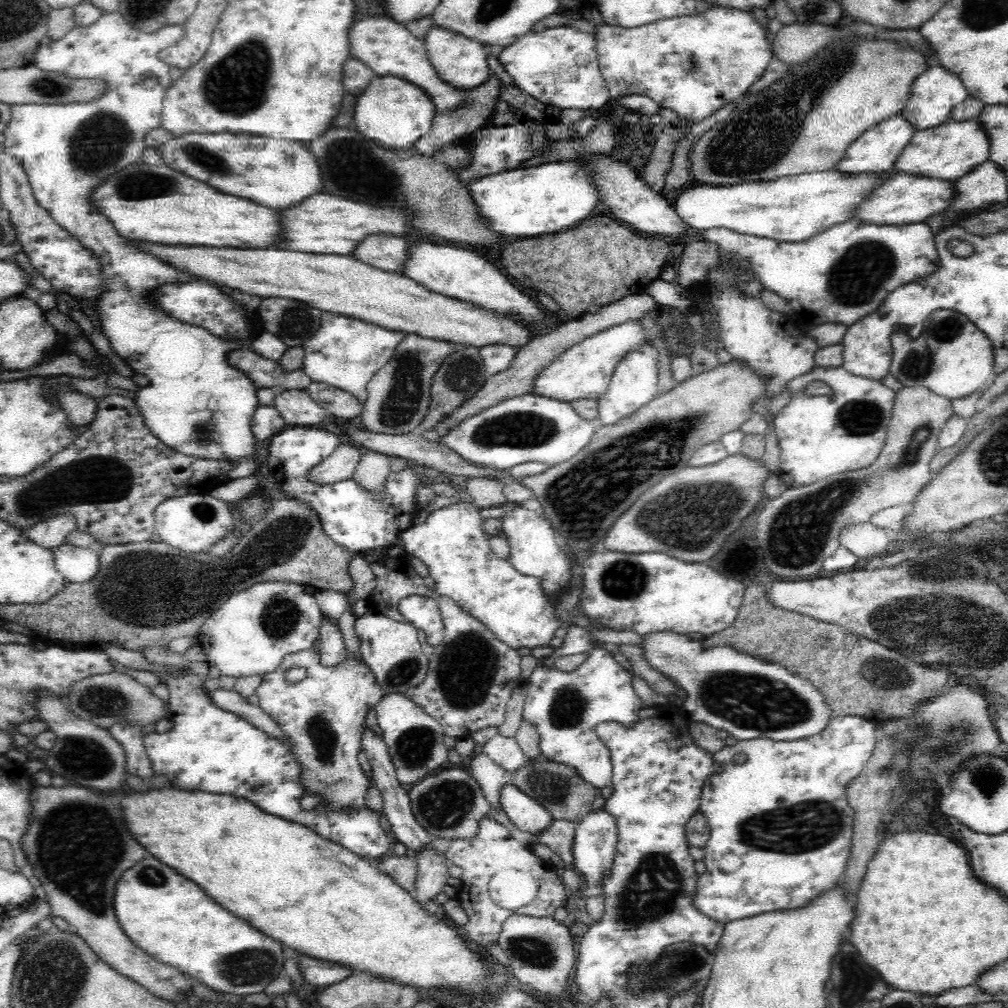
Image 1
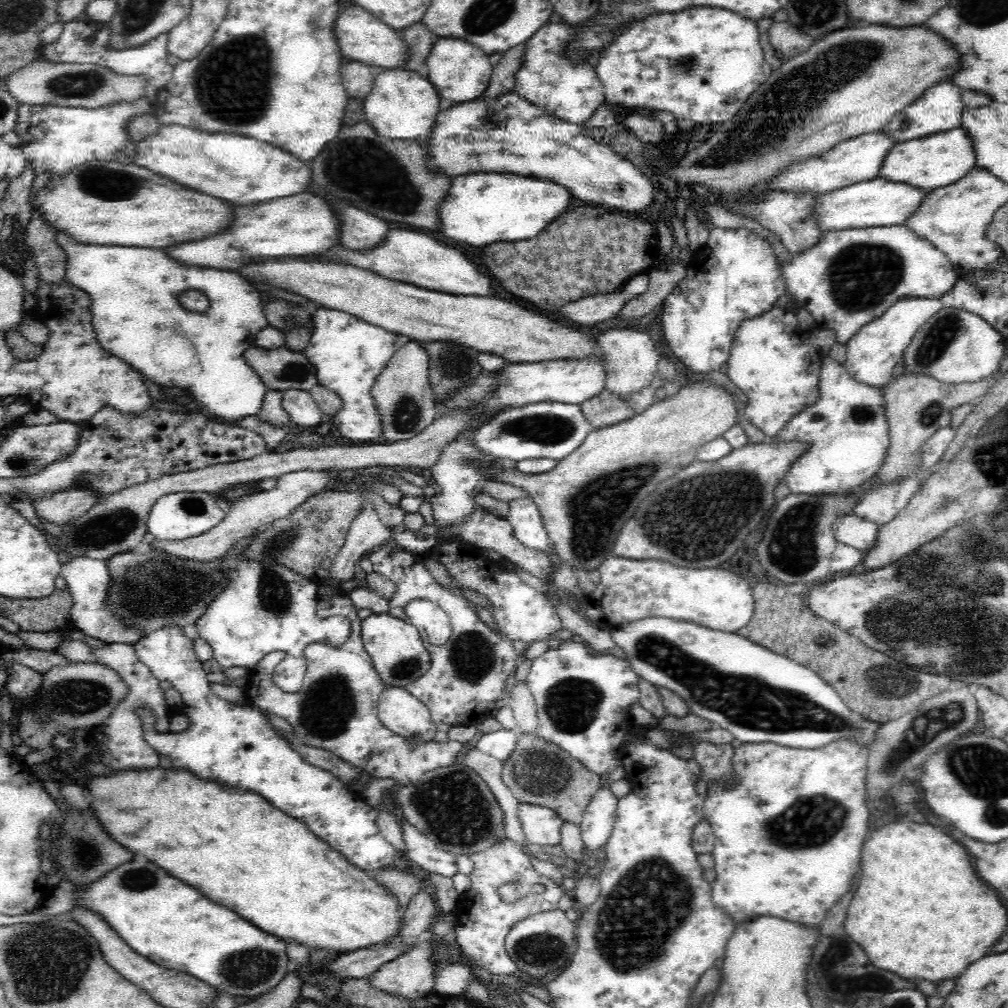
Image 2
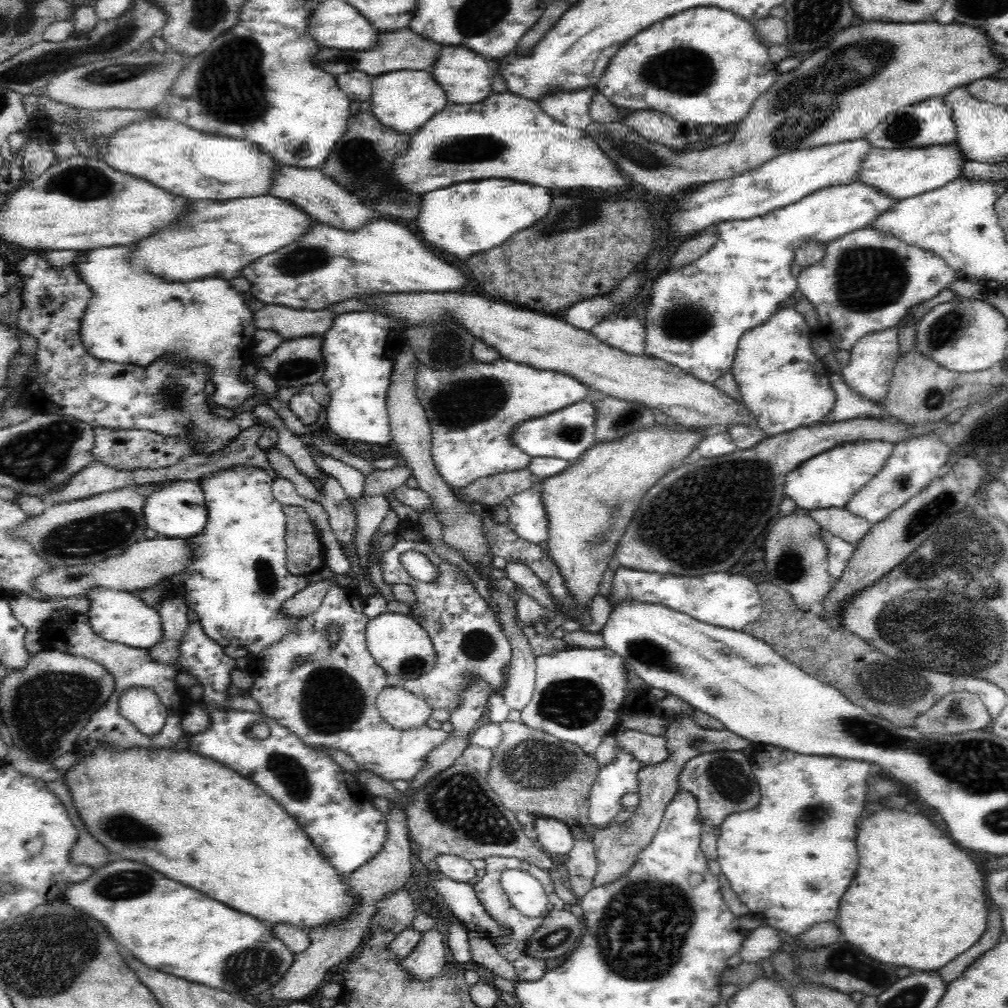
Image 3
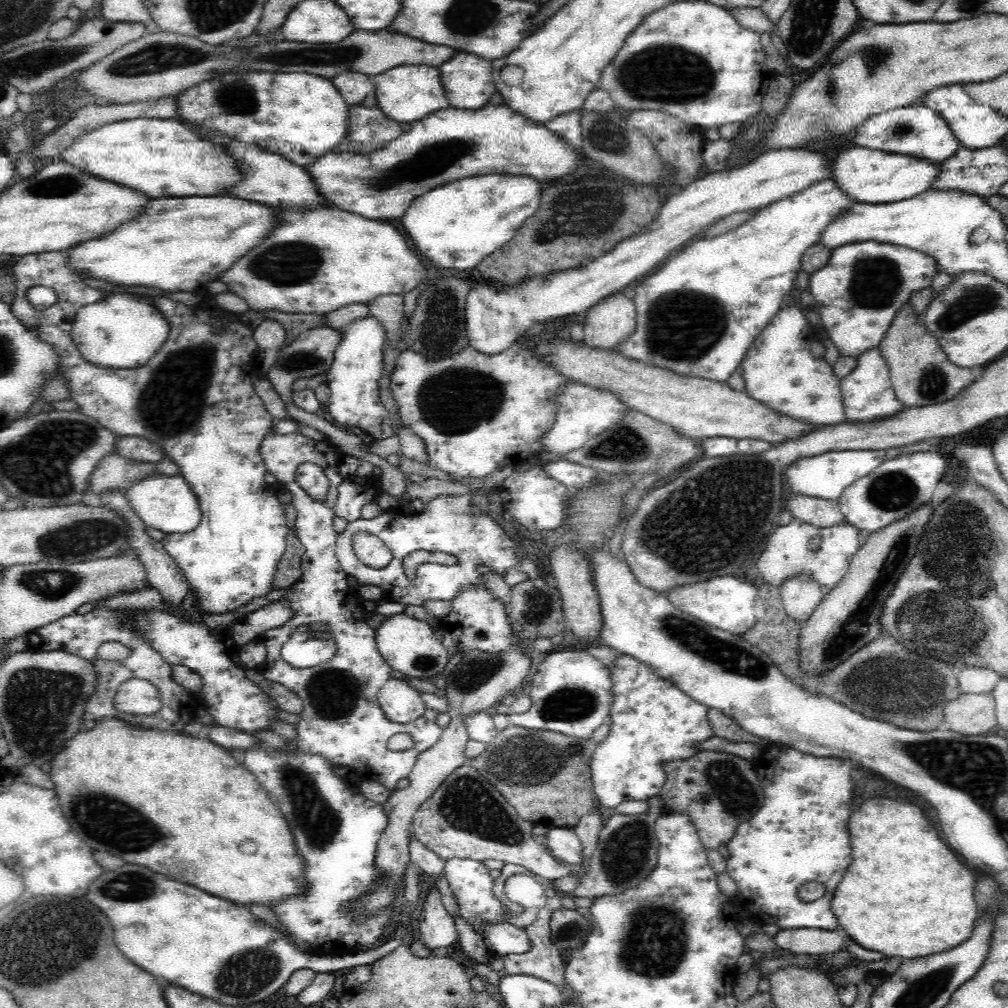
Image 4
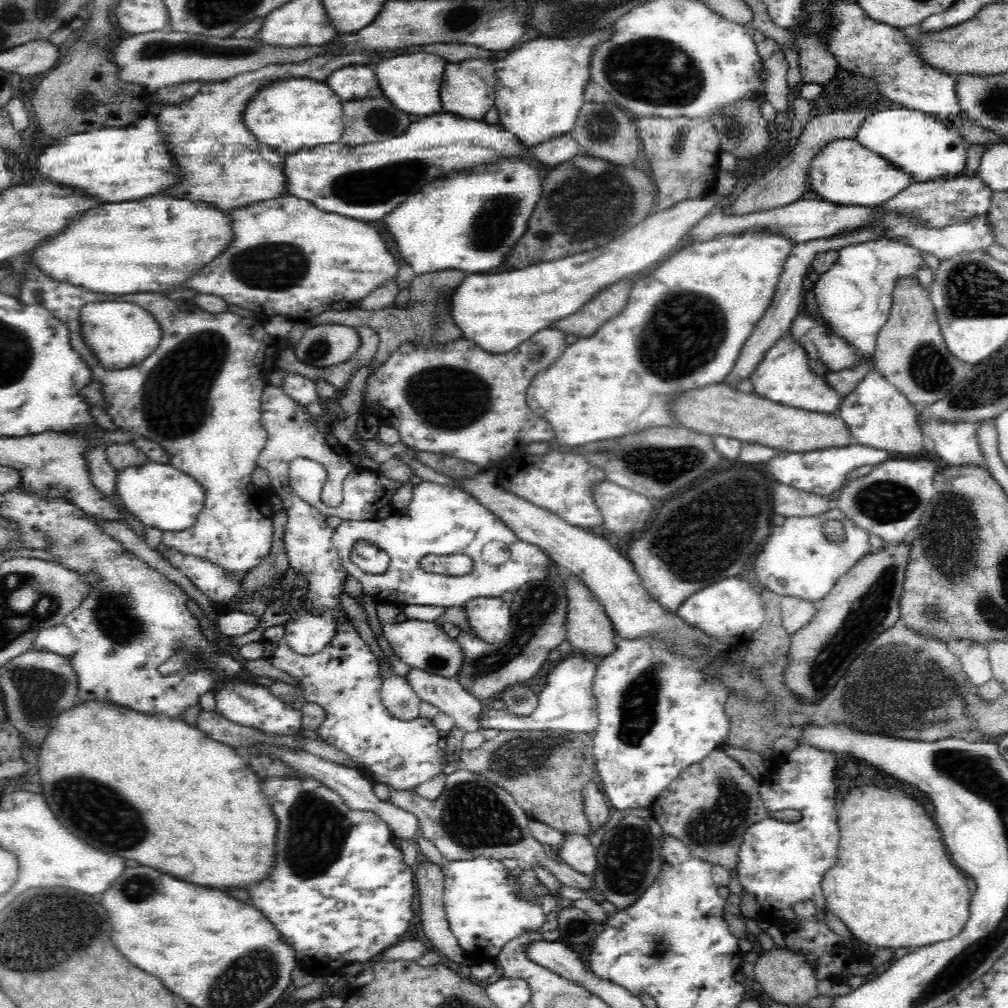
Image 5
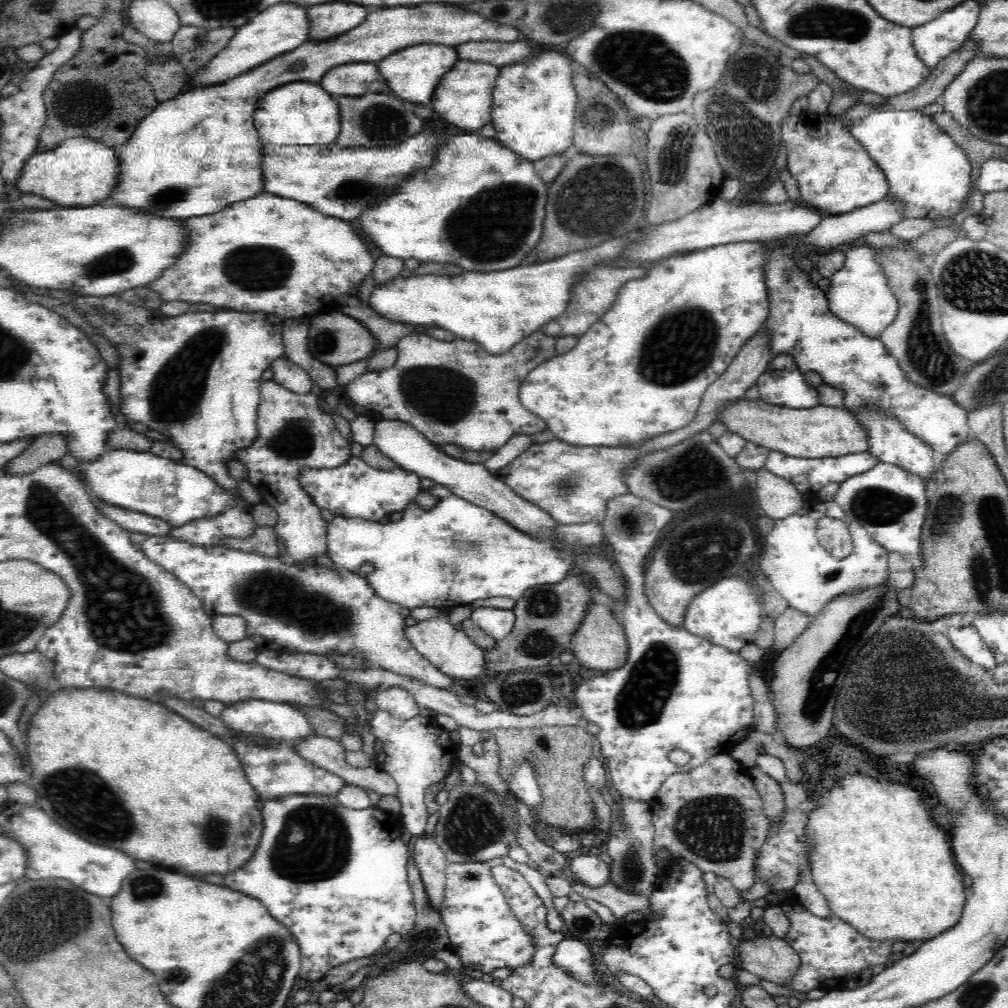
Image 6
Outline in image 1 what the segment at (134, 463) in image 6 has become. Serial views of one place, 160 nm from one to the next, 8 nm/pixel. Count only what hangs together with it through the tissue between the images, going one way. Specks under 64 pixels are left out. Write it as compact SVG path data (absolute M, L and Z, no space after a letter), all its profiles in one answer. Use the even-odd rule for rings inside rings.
M188 494L164 500L154 511L155 533L171 547L186 552L207 552L222 537L235 530L234 516L226 502L209 494Z

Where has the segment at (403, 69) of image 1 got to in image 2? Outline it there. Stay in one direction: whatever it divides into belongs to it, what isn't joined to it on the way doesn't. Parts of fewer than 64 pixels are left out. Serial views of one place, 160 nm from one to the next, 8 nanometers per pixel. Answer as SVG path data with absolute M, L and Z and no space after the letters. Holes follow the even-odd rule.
M358 6L346 8L344 12L340 12L333 29L344 58L366 64L375 71L405 69L403 62L407 60L407 46L403 42L400 30L383 24L365 9Z

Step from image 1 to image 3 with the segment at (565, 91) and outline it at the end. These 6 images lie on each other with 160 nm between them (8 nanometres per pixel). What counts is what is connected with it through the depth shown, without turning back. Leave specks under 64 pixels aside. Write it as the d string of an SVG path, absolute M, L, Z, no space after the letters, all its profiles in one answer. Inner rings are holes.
M594 87L575 91L554 91L540 98L540 108L559 123L585 129L592 119L589 113L591 98L596 94Z

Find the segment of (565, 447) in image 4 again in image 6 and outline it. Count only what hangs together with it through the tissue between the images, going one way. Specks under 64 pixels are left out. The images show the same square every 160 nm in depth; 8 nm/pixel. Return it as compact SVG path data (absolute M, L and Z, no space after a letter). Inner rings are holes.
M734 242L688 252L684 256L672 256L660 260L644 278L626 281L619 288L618 296L612 308L594 323L584 334L578 337L576 346L564 354L556 356L538 364L522 380L519 386L519 399L524 408L544 420L547 429L557 440L570 445L592 447L616 447L621 443L646 440L646 438L665 435L675 430L685 428L691 424L698 412L701 398L706 388L710 386L736 358L740 347L754 336L769 318L769 296L764 279L763 262L766 260L767 248L762 242Z

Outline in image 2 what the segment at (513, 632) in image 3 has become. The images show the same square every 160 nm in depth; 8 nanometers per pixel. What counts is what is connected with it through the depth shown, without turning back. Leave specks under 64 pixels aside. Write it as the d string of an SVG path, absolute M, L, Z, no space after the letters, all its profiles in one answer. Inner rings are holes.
M526 682L518 683L508 696L510 698L510 707L513 709L517 722L516 728L523 733L536 734L539 720L534 697L532 697L532 693L530 693Z

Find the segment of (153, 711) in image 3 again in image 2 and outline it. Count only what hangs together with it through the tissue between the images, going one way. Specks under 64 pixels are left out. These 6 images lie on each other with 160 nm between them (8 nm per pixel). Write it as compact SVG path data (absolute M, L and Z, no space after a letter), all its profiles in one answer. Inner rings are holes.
M163 625L155 629L148 636L132 645L137 653L138 660L142 661L159 681L167 680L170 688L180 695L180 706L183 714L188 717L188 726L176 733L158 733L154 728L152 712L145 707L140 707L137 713L142 716L144 740L158 756L167 756L172 760L174 769L186 769L201 777L205 781L217 781L236 788L243 788L264 797L286 815L302 821L320 840L329 844L335 851L343 854L355 867L368 872L384 869L392 864L396 850L382 836L376 825L378 811L365 804L365 800L358 800L356 794L350 794L344 788L344 782L336 780L333 773L317 765L310 764L302 759L301 755L292 745L274 731L268 718L252 705L248 708L239 708L236 704L216 696L210 688L211 682L206 679L206 671L202 661L197 657L194 645L178 625Z

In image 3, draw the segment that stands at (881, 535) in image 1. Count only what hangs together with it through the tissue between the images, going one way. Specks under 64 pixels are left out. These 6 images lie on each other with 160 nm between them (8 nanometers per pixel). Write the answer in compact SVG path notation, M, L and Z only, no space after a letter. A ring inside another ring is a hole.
M822 508L810 511L809 515L824 531L841 537L842 540L856 546L862 537L873 527L866 519L854 516L845 508Z

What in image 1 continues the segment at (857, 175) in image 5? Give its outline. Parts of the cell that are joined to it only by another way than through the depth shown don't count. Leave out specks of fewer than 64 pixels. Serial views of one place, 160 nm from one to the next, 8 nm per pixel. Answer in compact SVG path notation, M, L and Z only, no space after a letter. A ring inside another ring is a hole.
M977 119L948 121L940 126L916 131L910 144L895 160L893 170L908 175L929 176L931 179L955 181L989 159L990 139Z

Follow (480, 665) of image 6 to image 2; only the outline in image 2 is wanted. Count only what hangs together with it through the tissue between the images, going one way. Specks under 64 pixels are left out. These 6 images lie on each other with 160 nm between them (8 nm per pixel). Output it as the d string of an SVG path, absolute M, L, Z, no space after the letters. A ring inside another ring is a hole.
M372 613L368 618L361 619L360 636L366 653L370 655L372 664L380 679L386 686L405 688L411 682L418 680L430 668L430 655L424 648L424 642L417 628L404 619L394 618L390 613Z

